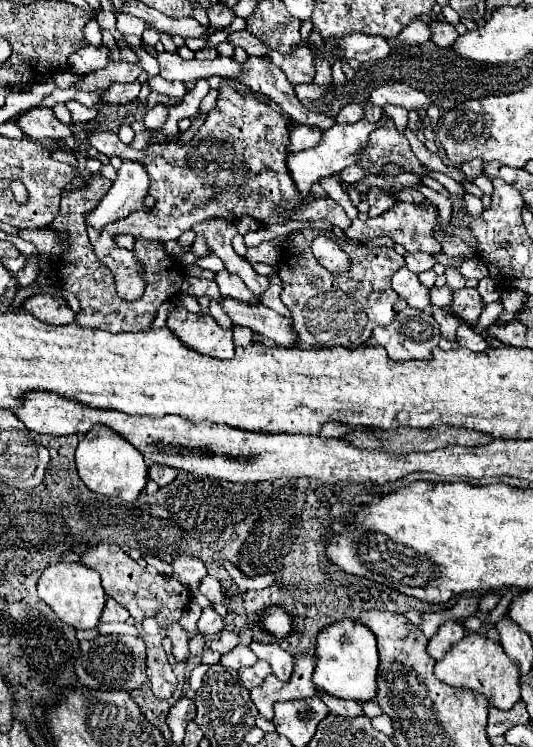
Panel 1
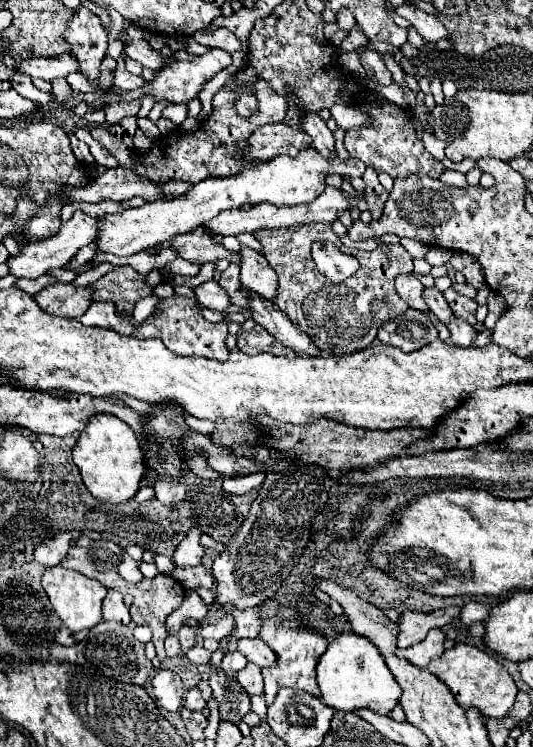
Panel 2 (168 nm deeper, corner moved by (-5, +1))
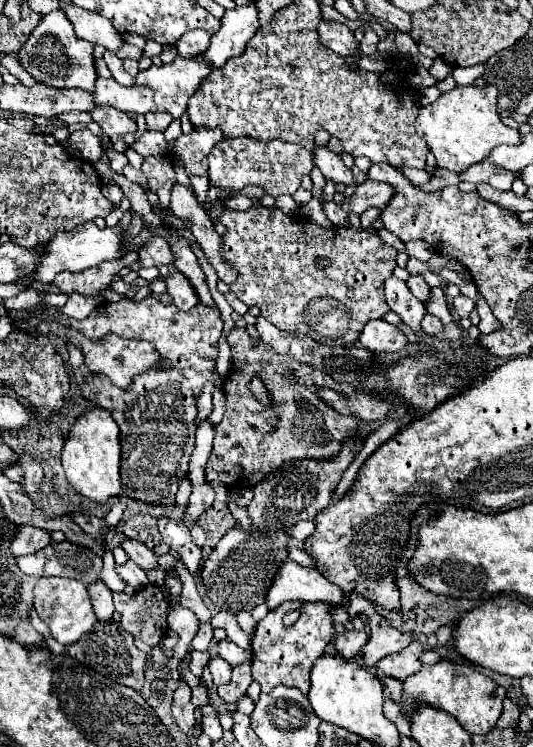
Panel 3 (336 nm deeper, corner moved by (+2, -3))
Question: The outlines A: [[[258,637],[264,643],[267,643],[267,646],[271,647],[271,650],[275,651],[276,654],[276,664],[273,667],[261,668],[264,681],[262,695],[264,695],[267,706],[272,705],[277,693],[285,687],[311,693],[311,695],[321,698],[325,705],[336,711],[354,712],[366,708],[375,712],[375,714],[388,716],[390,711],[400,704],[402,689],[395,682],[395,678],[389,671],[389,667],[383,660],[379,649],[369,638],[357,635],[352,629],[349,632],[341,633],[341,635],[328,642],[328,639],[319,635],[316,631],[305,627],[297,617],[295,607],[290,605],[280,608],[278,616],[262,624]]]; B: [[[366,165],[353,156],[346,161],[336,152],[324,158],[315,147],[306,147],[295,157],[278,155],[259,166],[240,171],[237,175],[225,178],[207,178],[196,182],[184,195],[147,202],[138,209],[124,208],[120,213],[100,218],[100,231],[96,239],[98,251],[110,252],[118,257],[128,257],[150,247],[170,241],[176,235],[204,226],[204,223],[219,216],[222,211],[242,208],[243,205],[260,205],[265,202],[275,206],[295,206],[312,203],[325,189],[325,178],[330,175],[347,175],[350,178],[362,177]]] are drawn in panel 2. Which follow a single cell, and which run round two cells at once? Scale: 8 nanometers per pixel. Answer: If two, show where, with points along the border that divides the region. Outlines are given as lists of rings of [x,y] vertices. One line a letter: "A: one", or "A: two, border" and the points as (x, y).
A: two, border (328, 642), (315, 665), (315, 680), (321, 697)
B: one

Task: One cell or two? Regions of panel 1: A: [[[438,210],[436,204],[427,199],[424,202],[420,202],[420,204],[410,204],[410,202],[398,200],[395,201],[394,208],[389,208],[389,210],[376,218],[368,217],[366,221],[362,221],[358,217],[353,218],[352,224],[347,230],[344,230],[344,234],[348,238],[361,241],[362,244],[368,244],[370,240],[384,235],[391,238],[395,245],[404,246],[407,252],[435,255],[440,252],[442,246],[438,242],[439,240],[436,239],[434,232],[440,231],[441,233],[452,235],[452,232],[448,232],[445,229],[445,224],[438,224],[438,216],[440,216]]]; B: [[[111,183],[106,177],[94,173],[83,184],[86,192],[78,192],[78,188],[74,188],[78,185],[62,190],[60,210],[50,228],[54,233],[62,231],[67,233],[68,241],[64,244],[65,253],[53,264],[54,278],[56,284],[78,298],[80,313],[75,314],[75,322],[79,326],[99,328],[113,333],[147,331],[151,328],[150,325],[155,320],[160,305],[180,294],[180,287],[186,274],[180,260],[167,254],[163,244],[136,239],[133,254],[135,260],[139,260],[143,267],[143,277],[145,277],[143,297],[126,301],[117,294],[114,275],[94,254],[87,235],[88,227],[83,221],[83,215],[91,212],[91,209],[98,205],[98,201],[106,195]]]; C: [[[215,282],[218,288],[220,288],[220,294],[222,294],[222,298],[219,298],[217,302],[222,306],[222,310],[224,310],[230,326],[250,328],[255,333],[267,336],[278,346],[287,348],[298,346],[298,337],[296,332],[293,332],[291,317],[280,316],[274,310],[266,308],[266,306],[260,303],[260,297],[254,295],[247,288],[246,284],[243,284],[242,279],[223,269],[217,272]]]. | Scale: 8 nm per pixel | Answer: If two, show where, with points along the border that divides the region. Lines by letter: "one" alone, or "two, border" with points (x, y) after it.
A: one
B: one
C: two, border (222, 295), (228, 295), (245, 303), (260, 304)

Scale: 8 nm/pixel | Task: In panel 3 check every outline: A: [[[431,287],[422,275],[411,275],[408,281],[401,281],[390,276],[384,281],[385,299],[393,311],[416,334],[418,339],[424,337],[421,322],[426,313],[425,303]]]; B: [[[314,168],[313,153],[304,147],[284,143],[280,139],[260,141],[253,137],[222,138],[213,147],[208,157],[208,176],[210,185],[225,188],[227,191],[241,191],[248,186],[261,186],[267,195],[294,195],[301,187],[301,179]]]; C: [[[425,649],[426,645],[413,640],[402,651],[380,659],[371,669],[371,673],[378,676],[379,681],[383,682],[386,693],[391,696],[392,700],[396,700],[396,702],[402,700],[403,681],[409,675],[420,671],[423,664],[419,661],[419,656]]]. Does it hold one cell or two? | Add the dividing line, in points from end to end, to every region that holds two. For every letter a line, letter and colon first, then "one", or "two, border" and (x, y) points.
A: two, border (406, 281), (407, 288), (424, 304)
B: one
C: two, border (377, 675), (381, 673), (386, 677), (395, 678), (402, 682)

